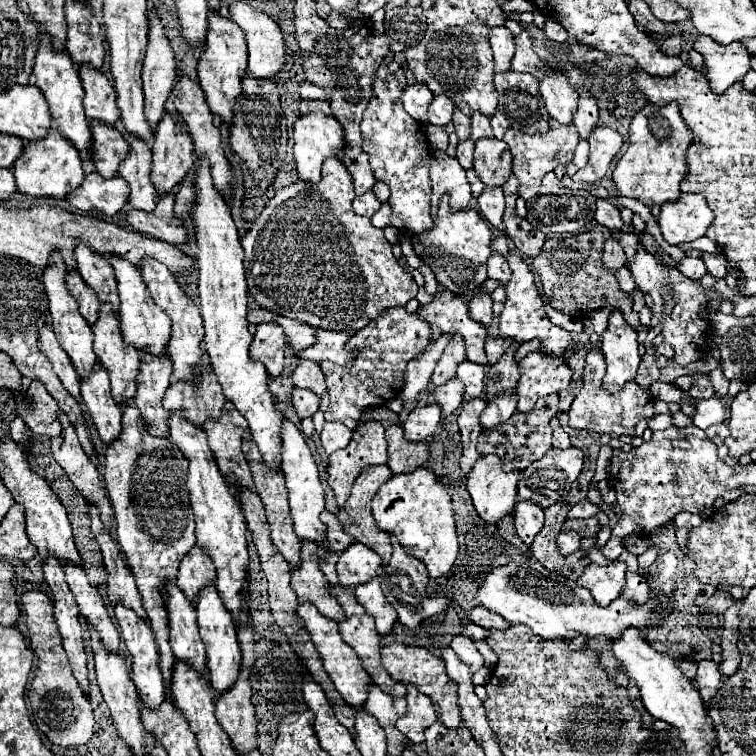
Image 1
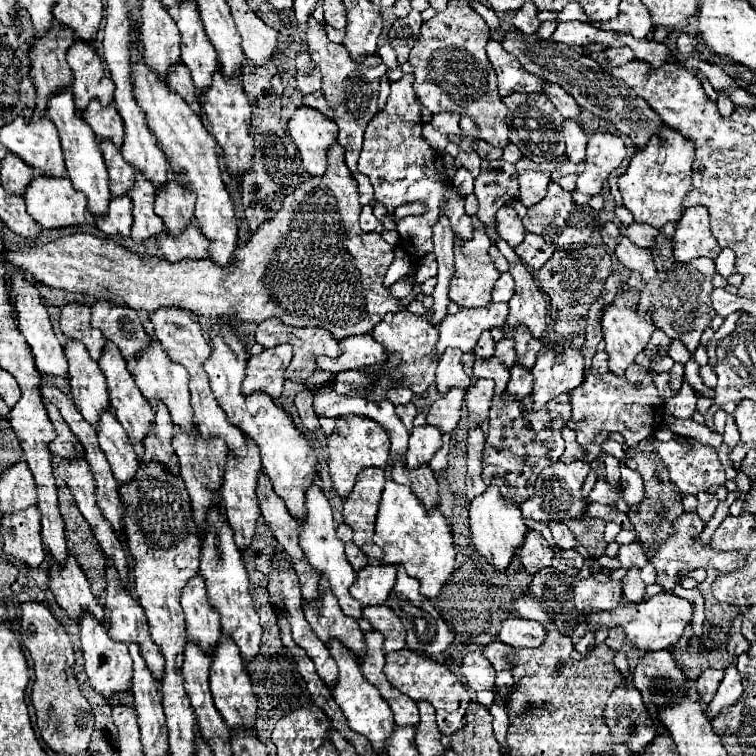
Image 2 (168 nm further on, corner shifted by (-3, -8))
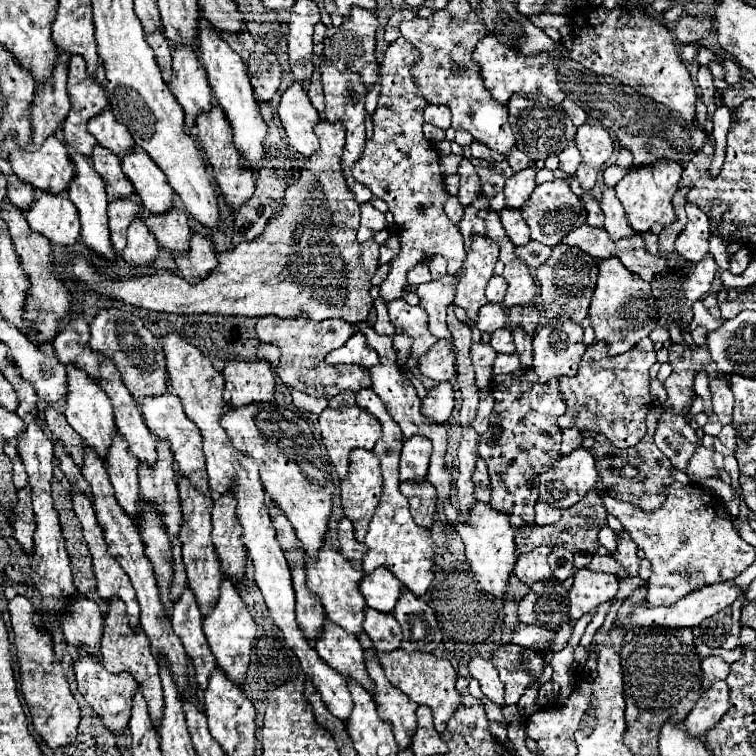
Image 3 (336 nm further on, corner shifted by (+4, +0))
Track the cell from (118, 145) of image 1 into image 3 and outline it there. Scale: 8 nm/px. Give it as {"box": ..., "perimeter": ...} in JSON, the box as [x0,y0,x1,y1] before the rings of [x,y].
{"box":[91,146,133,200],"perimeter":[[[95,146],[93,156],[91,156],[91,164],[95,168],[95,172],[103,178],[105,182],[105,190],[109,200],[117,200],[117,198],[125,198],[133,194],[133,186],[131,182],[127,182],[127,176],[121,170],[121,158],[111,154],[109,150],[105,150],[103,146]]]}

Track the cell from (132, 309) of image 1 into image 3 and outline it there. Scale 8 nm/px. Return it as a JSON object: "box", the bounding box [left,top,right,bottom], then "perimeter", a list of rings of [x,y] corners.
{"box":[141,392,209,494],"perimeter":[[[171,392],[155,398],[141,398],[141,414],[147,422],[147,428],[157,440],[167,440],[169,448],[175,458],[175,472],[177,476],[189,478],[189,482],[203,494],[209,492],[209,482],[207,482],[207,472],[205,472],[205,456],[203,456],[203,438],[201,430],[183,414],[183,406],[179,398],[175,398]]]}

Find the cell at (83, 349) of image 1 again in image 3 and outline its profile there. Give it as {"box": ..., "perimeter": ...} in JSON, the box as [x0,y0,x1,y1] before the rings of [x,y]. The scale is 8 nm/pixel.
{"box":[65,366,117,458],"perimeter":[[[67,366],[67,376],[69,376],[69,394],[67,394],[67,410],[65,418],[71,424],[71,428],[85,440],[85,444],[99,456],[107,458],[113,434],[117,432],[115,418],[113,418],[113,406],[111,400],[103,394],[101,386],[87,378],[83,370],[77,370],[75,366]]]}

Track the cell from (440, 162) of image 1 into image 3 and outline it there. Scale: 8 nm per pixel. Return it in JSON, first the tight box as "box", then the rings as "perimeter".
{"box":[417,276,455,338],"perimeter":[[[445,276],[441,280],[431,280],[417,286],[417,294],[421,298],[421,308],[429,314],[429,330],[437,338],[451,338],[445,322],[445,308],[453,304],[455,298],[455,278]]]}

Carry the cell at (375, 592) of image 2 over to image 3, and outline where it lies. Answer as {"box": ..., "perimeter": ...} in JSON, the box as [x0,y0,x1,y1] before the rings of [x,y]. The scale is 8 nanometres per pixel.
{"box":[361,570,403,614],"perimeter":[[[375,570],[373,574],[367,574],[361,580],[361,592],[367,600],[367,606],[373,610],[381,610],[385,614],[391,614],[399,596],[401,596],[403,584],[389,572],[389,570]]]}

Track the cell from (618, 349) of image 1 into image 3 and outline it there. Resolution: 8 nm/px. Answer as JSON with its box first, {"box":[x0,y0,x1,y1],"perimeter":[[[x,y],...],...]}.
{"box":[589,256,659,356],"perimeter":[[[609,256],[599,264],[597,286],[589,306],[589,320],[597,334],[597,340],[605,340],[609,344],[609,354],[617,356],[633,346],[645,336],[649,336],[659,322],[659,308],[651,294],[651,284],[641,280],[639,274],[629,272],[617,256]]]}

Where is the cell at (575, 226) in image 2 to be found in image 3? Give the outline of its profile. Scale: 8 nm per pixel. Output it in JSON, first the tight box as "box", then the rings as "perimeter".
{"box":[521,180,587,246],"perimeter":[[[553,180],[537,186],[529,200],[521,208],[521,216],[531,228],[531,240],[539,240],[543,244],[555,246],[559,244],[573,228],[585,224],[587,212],[583,208],[583,202],[571,192],[567,180]]]}

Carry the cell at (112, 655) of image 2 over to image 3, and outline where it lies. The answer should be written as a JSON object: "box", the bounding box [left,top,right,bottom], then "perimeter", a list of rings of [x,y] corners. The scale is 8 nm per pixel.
{"box":[75,650,137,736],"perimeter":[[[83,650],[79,652],[79,660],[75,662],[75,676],[77,676],[79,692],[83,694],[87,704],[95,710],[95,714],[103,720],[103,726],[115,736],[121,734],[129,724],[133,696],[137,692],[137,682],[129,674],[109,674],[95,656]]]}

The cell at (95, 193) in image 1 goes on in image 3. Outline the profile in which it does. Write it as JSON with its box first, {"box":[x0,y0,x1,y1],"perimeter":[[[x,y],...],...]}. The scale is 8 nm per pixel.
{"box":[109,198,145,252],"perimeter":[[[123,198],[119,202],[109,202],[109,230],[111,230],[113,248],[117,252],[125,248],[127,228],[139,216],[145,216],[145,210],[139,200],[133,202],[131,198]]]}

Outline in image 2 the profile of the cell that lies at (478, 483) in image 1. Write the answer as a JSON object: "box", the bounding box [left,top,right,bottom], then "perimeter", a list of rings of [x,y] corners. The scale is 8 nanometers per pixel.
{"box":[470,486,528,570],"perimeter":[[[488,486],[484,494],[476,496],[470,504],[470,530],[472,530],[472,542],[478,548],[478,552],[490,560],[498,570],[506,570],[510,564],[510,558],[514,556],[514,550],[522,546],[524,536],[528,532],[524,524],[524,516],[520,512],[520,506],[508,502],[496,486]]]}

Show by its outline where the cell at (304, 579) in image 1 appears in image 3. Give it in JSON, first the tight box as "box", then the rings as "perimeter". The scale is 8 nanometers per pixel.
{"box":[315,622,375,696],"perimeter":[[[325,622],[323,626],[323,638],[319,638],[315,650],[319,658],[333,670],[337,670],[341,676],[355,680],[361,684],[371,696],[375,694],[375,684],[367,674],[365,660],[363,660],[363,648],[357,638],[351,638],[345,630],[335,626],[333,622]]]}

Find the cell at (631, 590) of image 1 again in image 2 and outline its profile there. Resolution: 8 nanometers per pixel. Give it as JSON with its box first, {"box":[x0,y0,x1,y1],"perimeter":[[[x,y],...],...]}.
{"box":[622,568,646,602],"perimeter":[[[628,568],[626,576],[622,580],[622,590],[624,590],[624,598],[628,602],[640,602],[646,594],[646,584],[640,578],[640,568]]]}

